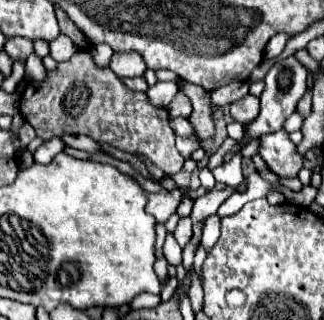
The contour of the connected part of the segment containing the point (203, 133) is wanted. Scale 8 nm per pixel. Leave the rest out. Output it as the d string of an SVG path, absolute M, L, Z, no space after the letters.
M179 82L179 90L183 94L189 96L189 100L193 102L193 116L189 118L189 122L193 124L195 128L195 134L197 138L203 142L203 140L209 140L213 136L213 118L211 118L211 98L209 98L209 92L195 86L195 84L189 84L189 82Z

